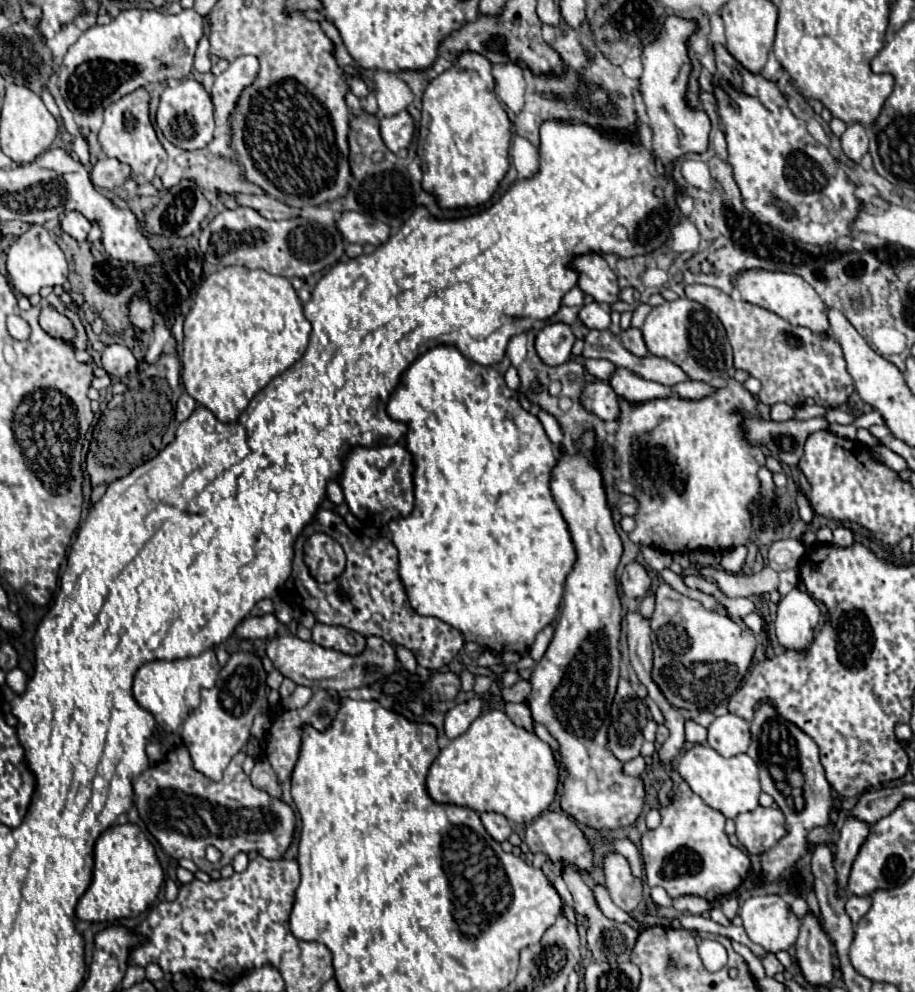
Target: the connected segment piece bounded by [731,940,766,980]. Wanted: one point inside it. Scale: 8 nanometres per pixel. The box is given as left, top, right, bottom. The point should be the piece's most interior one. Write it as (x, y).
(755, 966)

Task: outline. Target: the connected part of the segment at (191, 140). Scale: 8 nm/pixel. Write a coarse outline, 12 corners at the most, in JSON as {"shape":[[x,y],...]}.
{"shape":[[196,79],[166,87],[156,123],[180,149],[212,141],[214,103]]}

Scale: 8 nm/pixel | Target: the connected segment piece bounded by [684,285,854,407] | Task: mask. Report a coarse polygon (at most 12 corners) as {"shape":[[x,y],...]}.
{"shape":[[716,287],[688,299],[722,321],[762,403],[848,403],[834,337]]}

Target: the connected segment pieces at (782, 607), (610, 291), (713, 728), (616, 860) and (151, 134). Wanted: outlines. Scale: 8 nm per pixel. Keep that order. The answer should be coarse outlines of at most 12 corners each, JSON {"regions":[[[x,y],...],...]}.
{"regions":[[[794,587],[778,603],[776,637],[806,649],[822,617],[818,603]],[[598,253],[576,255],[578,287],[598,303],[618,301],[614,271]],[[732,713],[708,727],[708,745],[722,757],[746,753],[750,725]],[[620,853],[606,855],[612,901],[626,913],[642,903],[642,881]],[[146,87],[104,111],[98,141],[152,181],[166,151]]]}

